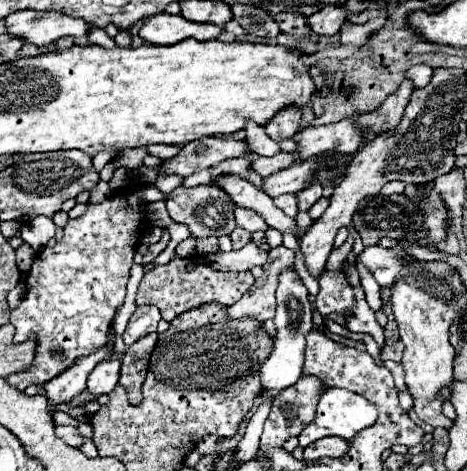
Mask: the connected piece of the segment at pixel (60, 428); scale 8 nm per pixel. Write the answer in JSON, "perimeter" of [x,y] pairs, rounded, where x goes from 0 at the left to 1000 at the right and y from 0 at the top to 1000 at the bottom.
{"perimeter":[[[122,902],[122,907],[118,907],[118,924],[131,928],[131,932],[135,932],[143,945],[152,945],[152,949],[173,949],[178,928],[169,924],[165,907],[156,907],[156,902]]]}

